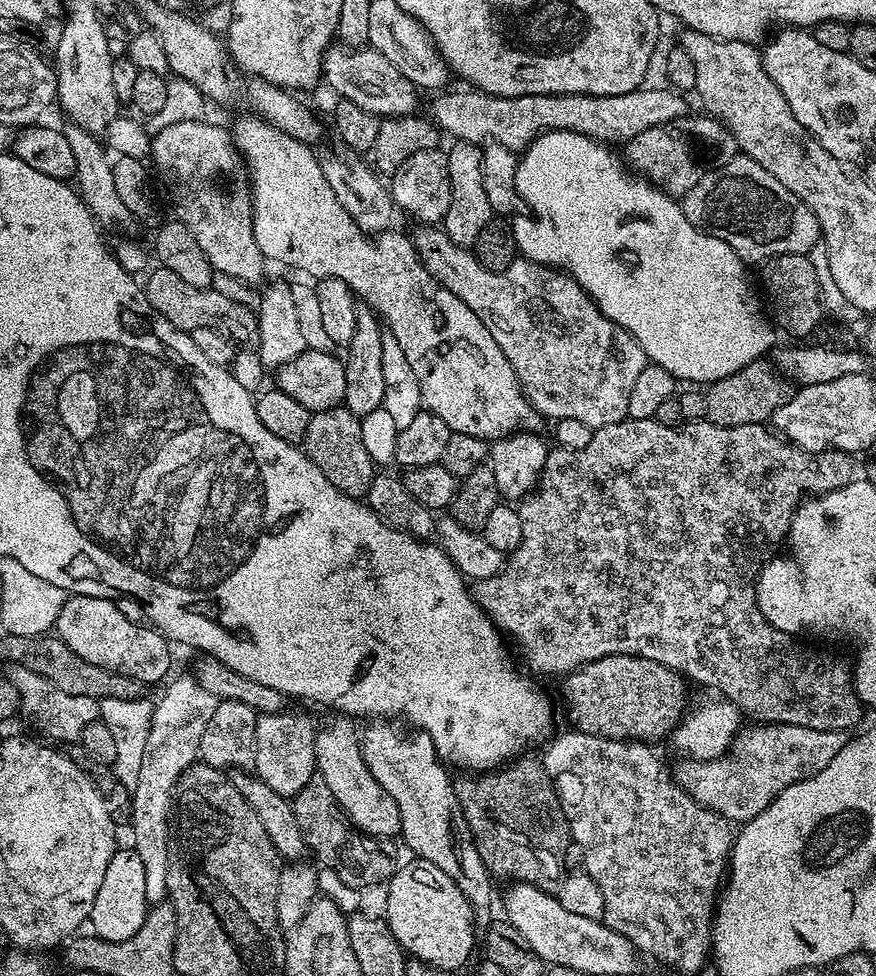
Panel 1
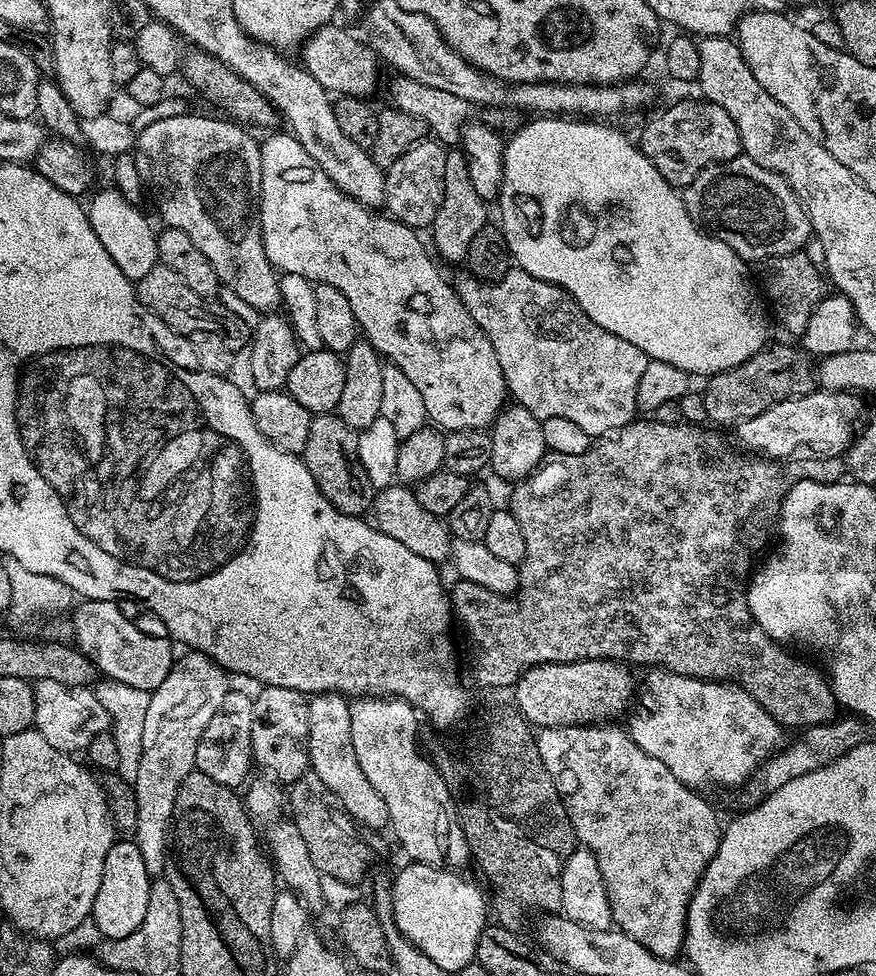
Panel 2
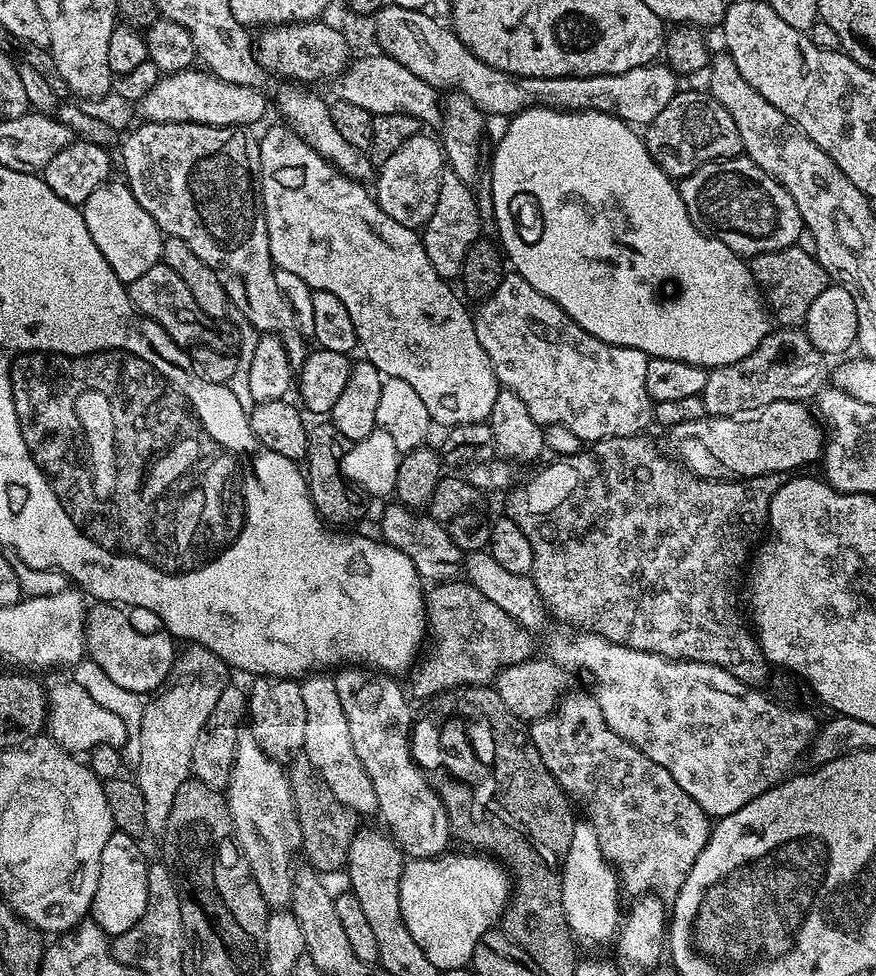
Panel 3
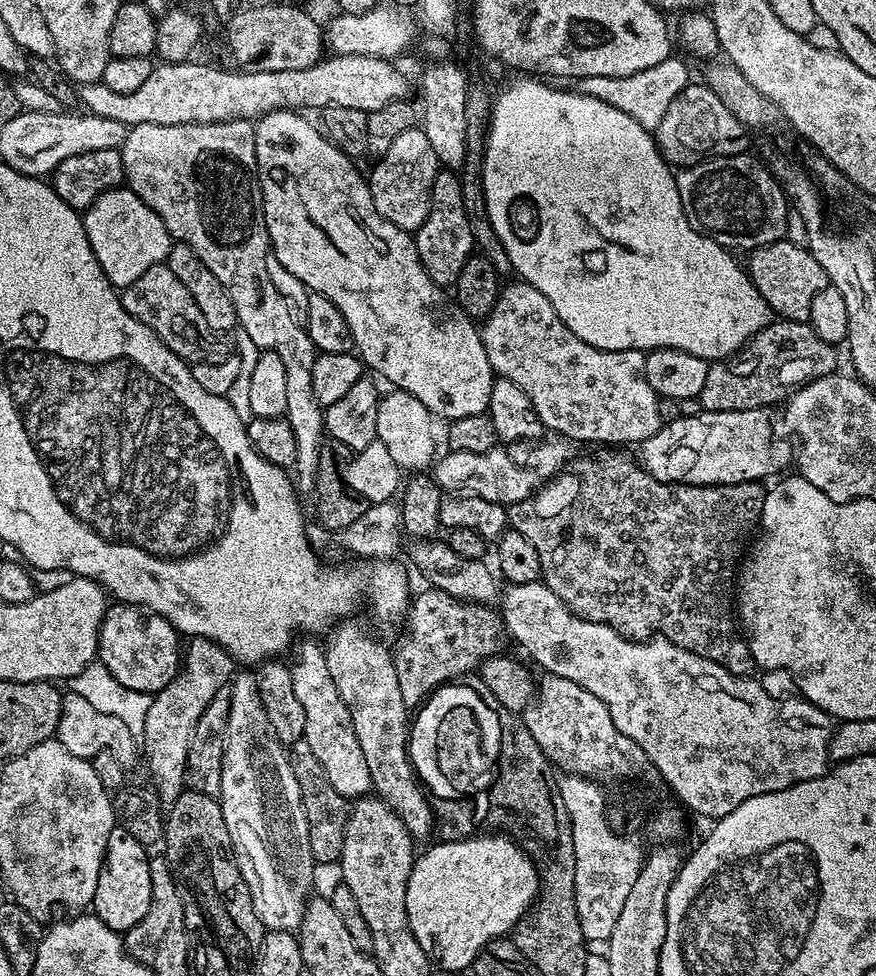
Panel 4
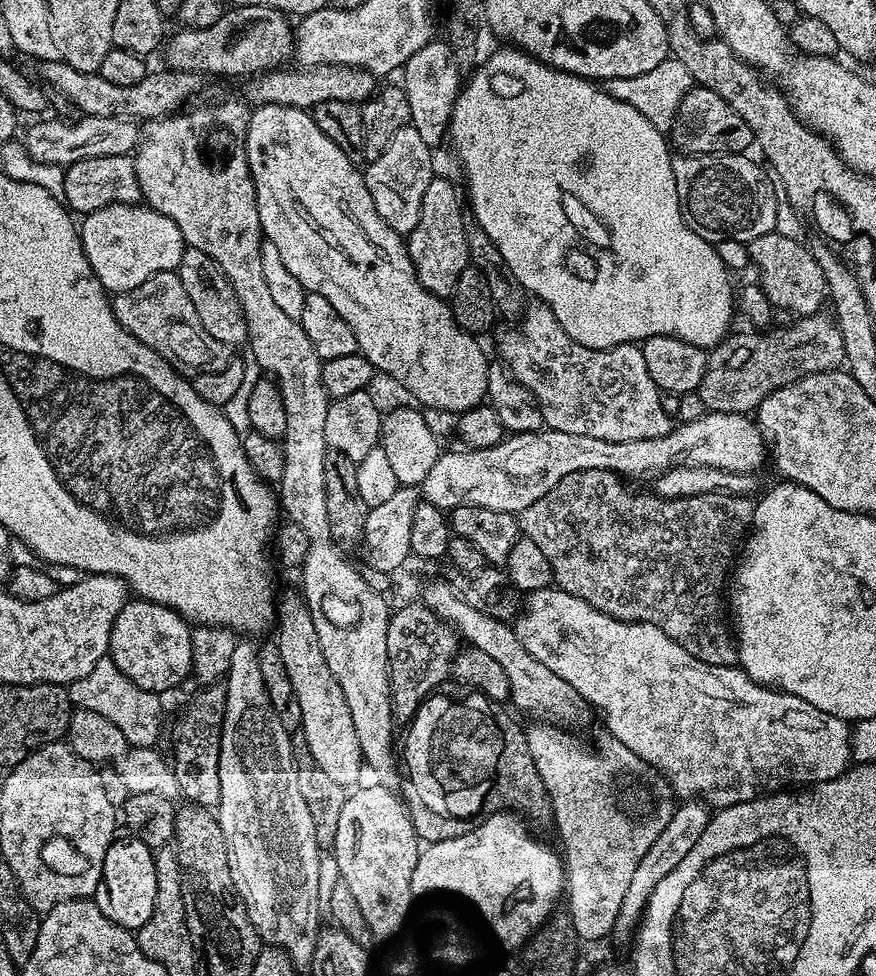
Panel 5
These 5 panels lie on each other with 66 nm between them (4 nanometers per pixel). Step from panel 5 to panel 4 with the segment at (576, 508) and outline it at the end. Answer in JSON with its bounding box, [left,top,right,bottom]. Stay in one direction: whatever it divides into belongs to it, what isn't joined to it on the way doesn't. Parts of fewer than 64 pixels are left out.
[507,450,766,676]

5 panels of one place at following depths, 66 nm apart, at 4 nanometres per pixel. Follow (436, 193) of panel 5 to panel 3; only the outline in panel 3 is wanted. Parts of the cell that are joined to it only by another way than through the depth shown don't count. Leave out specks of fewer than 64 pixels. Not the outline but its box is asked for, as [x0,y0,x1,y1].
[422,170,481,282]

